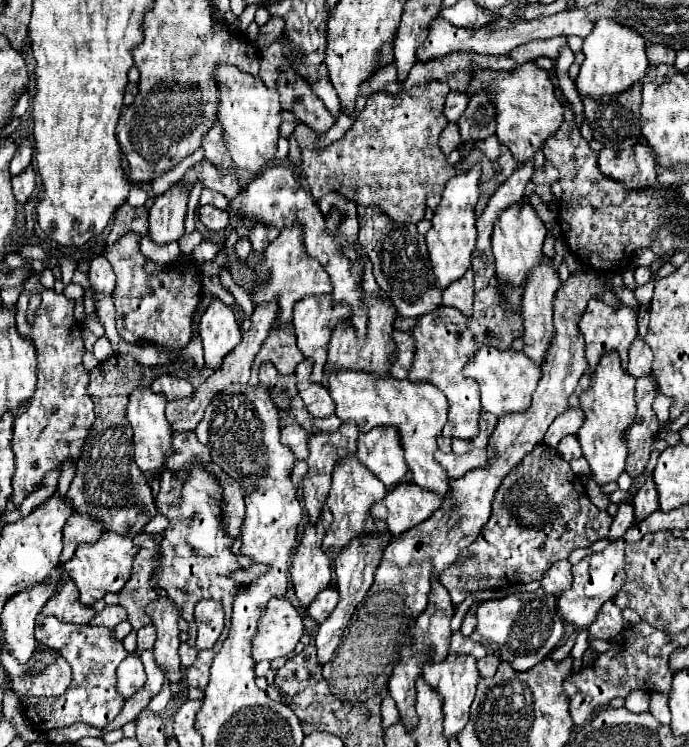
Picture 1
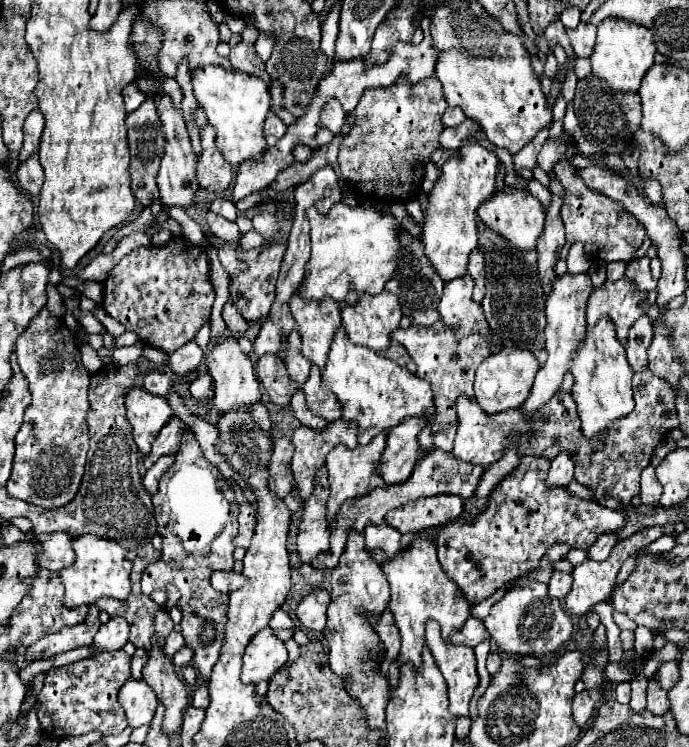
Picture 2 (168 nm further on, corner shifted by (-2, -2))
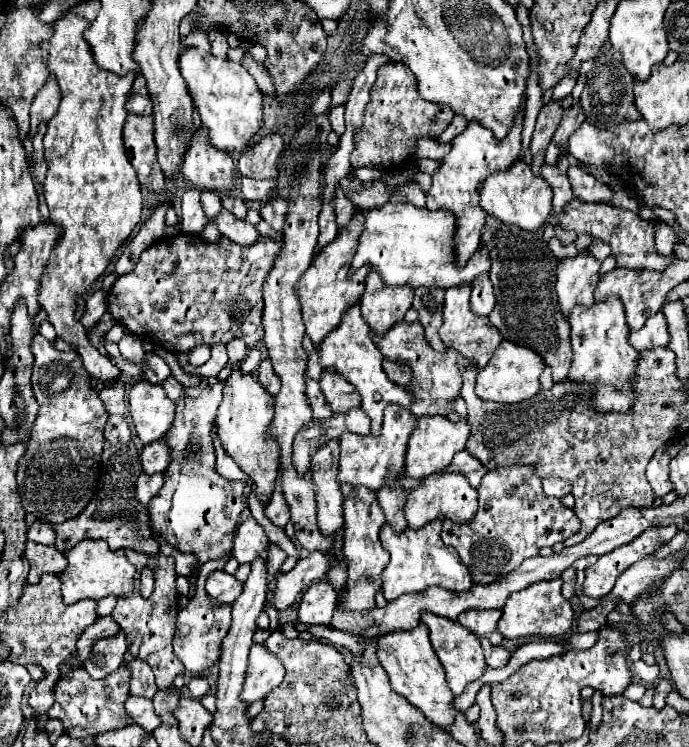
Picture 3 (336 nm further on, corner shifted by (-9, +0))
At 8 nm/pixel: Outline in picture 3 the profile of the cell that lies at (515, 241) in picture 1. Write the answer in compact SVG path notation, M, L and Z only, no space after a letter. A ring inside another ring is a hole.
M518 161L506 173L494 173L484 181L480 191L480 207L502 223L518 225L524 231L538 231L552 213L552 189L540 175L532 173L530 165Z

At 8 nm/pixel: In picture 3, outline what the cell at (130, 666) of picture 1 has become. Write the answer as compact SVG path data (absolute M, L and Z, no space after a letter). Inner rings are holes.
M130 695L126 699L126 711L128 711L128 715L134 717L136 725L140 725L144 731L154 731L156 727L160 727L160 717L156 715L150 699Z

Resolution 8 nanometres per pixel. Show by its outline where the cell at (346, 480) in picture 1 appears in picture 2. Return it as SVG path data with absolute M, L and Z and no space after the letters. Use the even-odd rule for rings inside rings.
M379 433L377 437L373 437L373 441L369 445L357 445L355 449L347 449L345 445L337 445L335 449L329 451L327 455L327 471L329 471L329 501L327 501L327 517L329 521L335 519L335 513L339 511L341 503L347 499L353 499L357 495L365 495L369 491L373 491L373 487L385 487L385 479L381 477L377 465L381 463L381 453L385 449L387 443L387 433Z

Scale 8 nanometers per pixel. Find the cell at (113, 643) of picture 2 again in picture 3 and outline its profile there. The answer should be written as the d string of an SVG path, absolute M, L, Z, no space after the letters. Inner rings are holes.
M120 631L120 635L114 635L112 639L100 639L94 643L90 659L84 661L84 669L94 679L102 679L104 675L116 671L122 665L126 651L128 643L124 631Z

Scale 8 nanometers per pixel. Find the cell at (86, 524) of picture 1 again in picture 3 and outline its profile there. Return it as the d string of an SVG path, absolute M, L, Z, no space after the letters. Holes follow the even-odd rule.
M34 541L26 543L26 559L30 561L28 583L36 583L42 573L60 573L66 567L66 555L54 547L44 547Z

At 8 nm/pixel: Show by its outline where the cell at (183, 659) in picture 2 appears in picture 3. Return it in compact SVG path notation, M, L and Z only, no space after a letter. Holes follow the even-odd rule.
M216 559L216 561L208 561L202 565L202 569L198 571L198 581L196 581L196 593L194 597L188 599L188 605L184 609L180 609L178 613L178 623L176 623L176 635L174 635L174 651L176 657L184 663L184 667L194 673L200 675L204 673L208 667L212 667L218 661L220 655L220 645L222 639L228 633L230 627L230 619L232 619L232 609L228 603L220 603L214 601L206 591L204 591L204 583L208 579L208 575L216 569L224 569L228 559Z

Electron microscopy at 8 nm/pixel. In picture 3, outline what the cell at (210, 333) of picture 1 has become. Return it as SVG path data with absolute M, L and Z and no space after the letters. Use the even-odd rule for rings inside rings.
M234 367L230 377L224 381L224 399L216 415L218 435L222 439L226 453L254 481L256 493L262 503L268 503L274 489L274 479L278 475L280 447L276 439L272 439L272 435L268 433L272 417L274 417L274 397L260 385L258 379L254 379L252 373L242 373L240 367Z

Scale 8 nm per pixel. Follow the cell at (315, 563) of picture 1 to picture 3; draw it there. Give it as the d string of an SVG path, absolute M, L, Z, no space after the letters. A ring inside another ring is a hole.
M338 439L328 441L312 455L312 479L318 501L318 529L322 535L334 535L344 525L342 493L336 483L338 475Z

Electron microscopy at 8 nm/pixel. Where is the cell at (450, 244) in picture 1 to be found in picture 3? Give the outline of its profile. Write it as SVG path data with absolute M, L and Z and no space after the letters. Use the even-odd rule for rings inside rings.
M524 113L516 117L514 127L504 137L504 141L494 141L494 135L488 127L482 127L476 121L470 121L468 127L452 139L452 151L442 159L440 169L432 175L432 187L426 193L426 207L428 209L448 209L456 217L456 231L454 231L454 257L456 267L464 267L468 259L480 249L482 231L486 223L486 213L478 205L478 195L484 179L492 173L508 171L520 153L520 133L522 133L522 119Z

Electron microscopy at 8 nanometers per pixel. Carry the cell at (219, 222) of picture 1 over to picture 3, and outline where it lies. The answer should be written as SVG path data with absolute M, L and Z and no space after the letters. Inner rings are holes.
M220 211L220 215L214 217L214 223L218 225L220 233L224 237L232 239L234 243L250 245L250 243L256 243L256 239L258 239L258 231L254 229L254 225L236 219L230 211Z

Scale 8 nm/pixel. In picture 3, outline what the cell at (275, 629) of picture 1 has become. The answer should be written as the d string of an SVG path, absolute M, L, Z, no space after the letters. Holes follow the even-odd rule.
M254 643L248 655L248 669L244 689L240 693L246 705L254 703L256 699L264 699L276 685L284 679L284 665L264 643Z

